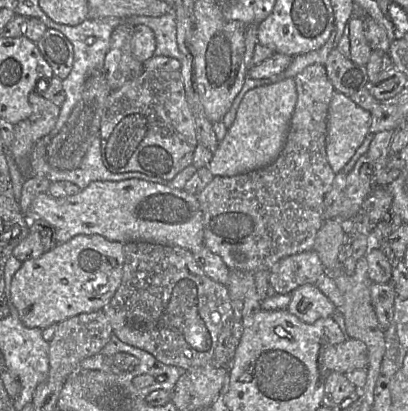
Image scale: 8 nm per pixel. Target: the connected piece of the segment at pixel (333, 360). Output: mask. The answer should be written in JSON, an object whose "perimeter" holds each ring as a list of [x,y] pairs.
{"perimeter":[[[354,338],[325,347],[323,365],[327,372],[347,373],[355,369],[368,367],[368,350],[366,345]]]}

